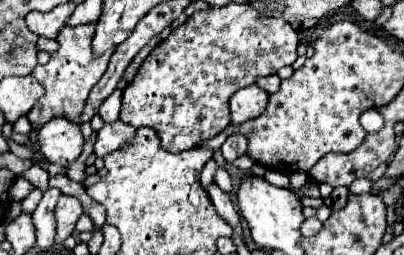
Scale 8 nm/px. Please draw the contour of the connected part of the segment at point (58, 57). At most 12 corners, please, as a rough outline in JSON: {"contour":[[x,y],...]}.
{"contour":[[94,23],[62,27],[60,47],[32,75],[44,97],[32,125],[78,121],[110,51],[92,57]]}

